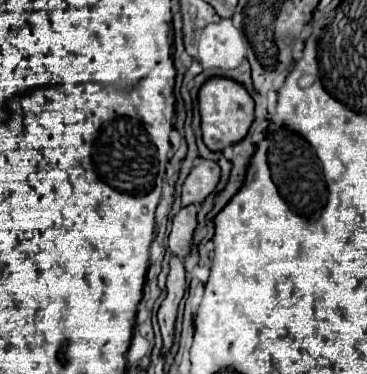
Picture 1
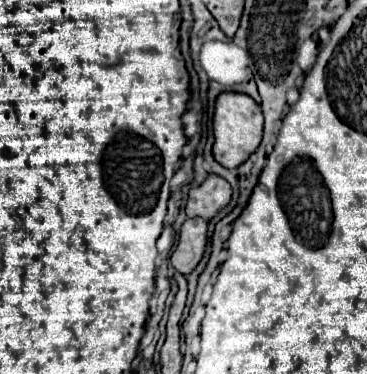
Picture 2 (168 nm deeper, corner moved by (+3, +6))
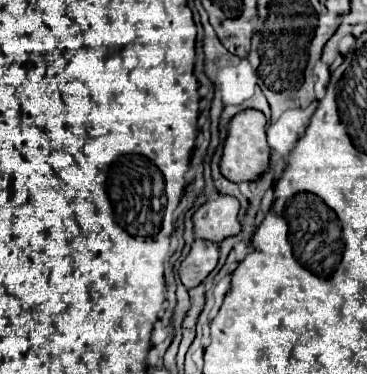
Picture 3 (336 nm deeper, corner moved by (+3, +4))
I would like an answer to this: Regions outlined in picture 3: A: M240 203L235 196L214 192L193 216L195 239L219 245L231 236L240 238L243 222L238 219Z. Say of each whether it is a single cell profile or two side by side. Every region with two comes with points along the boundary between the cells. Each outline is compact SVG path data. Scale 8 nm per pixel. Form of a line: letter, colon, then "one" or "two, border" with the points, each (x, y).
A: one

